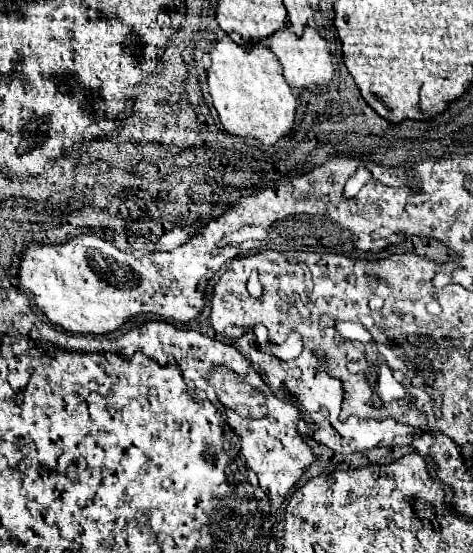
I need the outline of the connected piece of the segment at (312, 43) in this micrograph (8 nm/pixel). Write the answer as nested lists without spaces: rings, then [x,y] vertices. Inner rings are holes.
[[[311,21],[309,25],[305,25],[303,35],[297,37],[287,25],[279,31],[275,31],[273,35],[269,35],[263,41],[281,61],[283,65],[283,77],[285,81],[295,87],[295,89],[305,89],[305,87],[325,87],[331,77],[333,77],[333,57],[329,51],[327,41],[319,35],[319,31],[315,29],[315,23]]]

